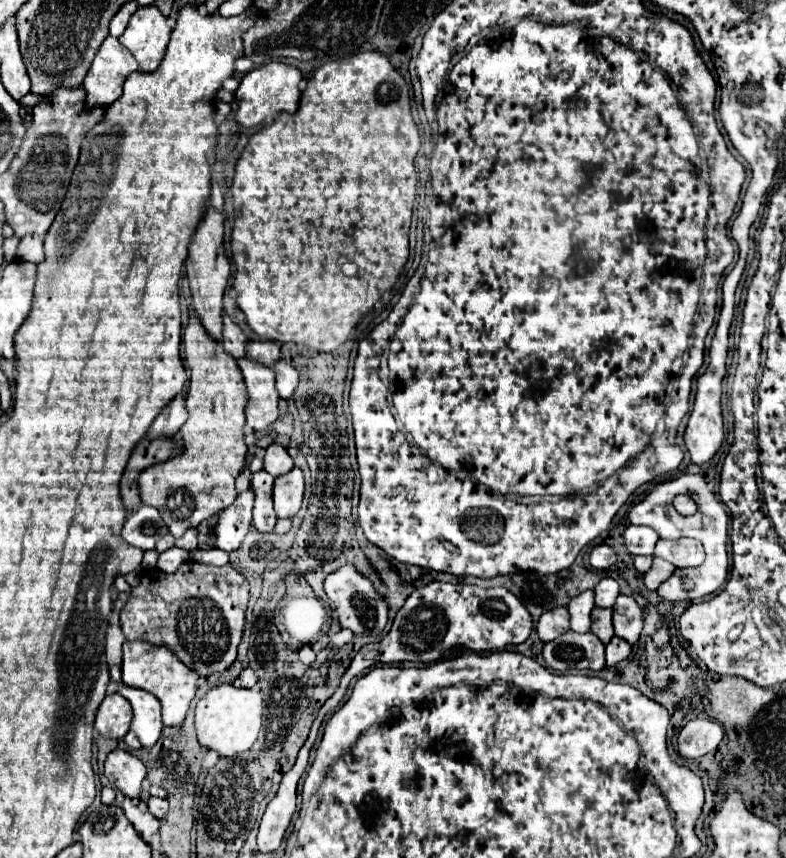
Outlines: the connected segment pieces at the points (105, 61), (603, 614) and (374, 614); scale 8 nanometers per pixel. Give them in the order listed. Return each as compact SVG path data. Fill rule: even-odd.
M105 38L83 82L87 92L85 108L103 108L115 102L123 92L125 78L135 70L139 70L139 64L133 54L117 38Z
M595 608L593 614L593 626L591 626L591 632L603 642L607 644L611 638L613 638L613 610L611 608Z
M343 564L335 572L331 572L325 578L325 594L339 614L341 628L349 628L355 634L363 634L363 632L365 634L367 632L377 634L385 628L385 624L387 624L387 602L383 596L379 596L379 592L371 584L371 580L355 568L355 564Z

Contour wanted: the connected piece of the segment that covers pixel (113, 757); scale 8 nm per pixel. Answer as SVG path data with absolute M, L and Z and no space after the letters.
M113 750L105 760L105 776L129 798L139 798L145 774L143 762L127 750Z

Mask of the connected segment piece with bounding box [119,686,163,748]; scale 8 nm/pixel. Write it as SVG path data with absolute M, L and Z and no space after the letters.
M121 686L119 694L125 696L133 706L131 730L135 732L135 736L139 738L139 742L145 748L151 748L159 740L159 736L163 732L159 700L149 692L129 688L129 686Z

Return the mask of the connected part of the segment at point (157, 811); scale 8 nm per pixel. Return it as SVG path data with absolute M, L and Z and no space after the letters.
M149 798L149 812L157 818L163 818L169 810L169 804L167 804L167 798Z

